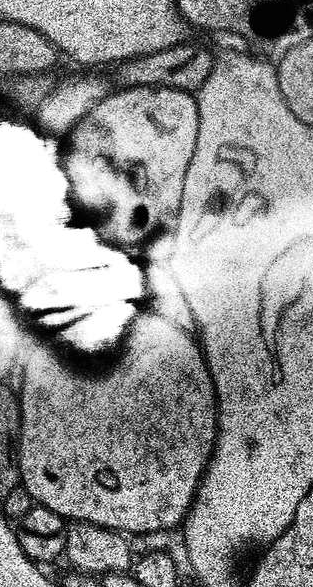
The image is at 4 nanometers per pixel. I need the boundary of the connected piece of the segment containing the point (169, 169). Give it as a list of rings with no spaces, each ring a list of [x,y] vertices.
[[[122,88],[118,92],[111,91],[103,100],[97,100],[88,110],[74,131],[69,133],[70,149],[66,152],[66,177],[70,195],[77,207],[92,215],[98,216],[98,224],[102,227],[103,241],[109,242],[121,250],[134,250],[137,244],[150,240],[162,227],[173,225],[178,219],[180,210],[180,194],[184,194],[184,174],[188,174],[188,162],[192,162],[192,154],[196,150],[196,134],[198,133],[198,102],[189,92],[172,90],[171,88]]]

